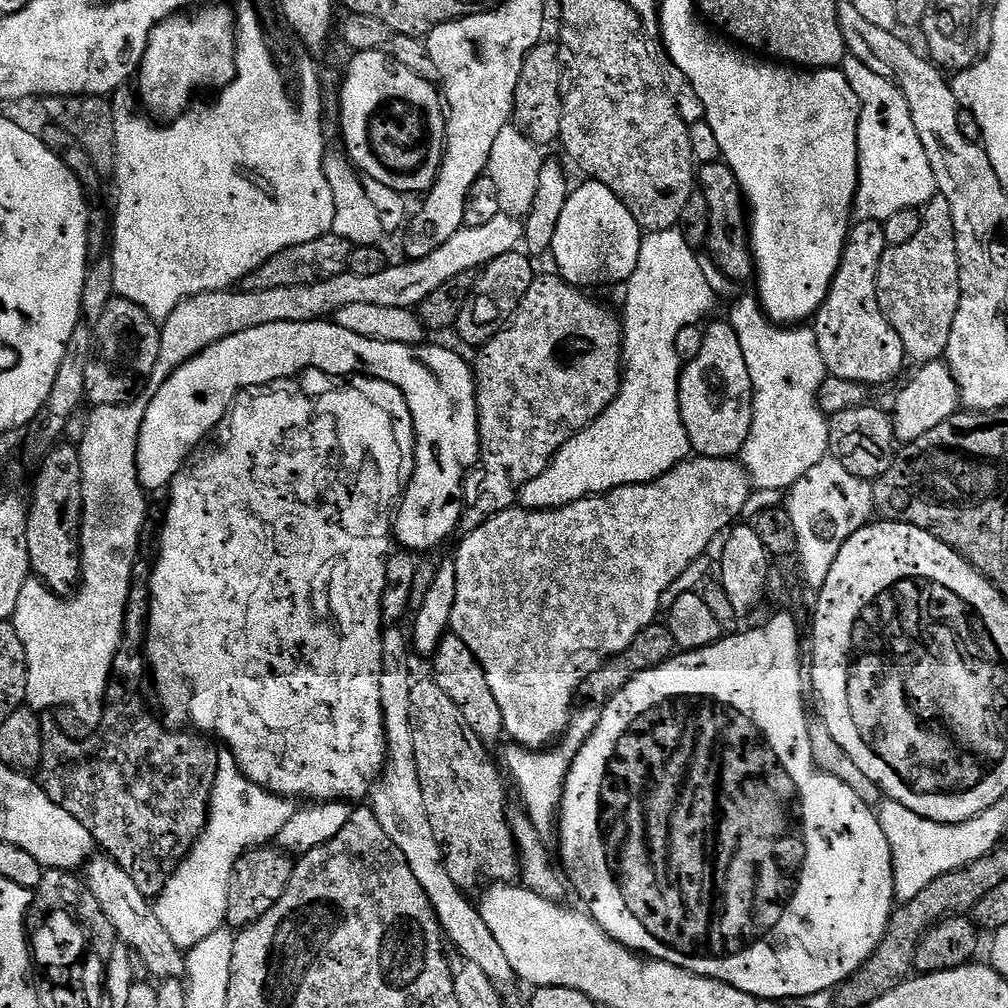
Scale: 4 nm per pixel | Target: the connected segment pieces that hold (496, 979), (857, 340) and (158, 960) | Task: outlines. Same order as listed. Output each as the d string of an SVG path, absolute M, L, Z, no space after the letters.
M398 626L385 629L382 642L382 706L384 729L387 734L388 758L383 773L368 795L372 812L378 818L382 830L390 840L398 846L406 860L410 862L410 870L418 878L418 884L427 894L432 908L439 918L441 929L447 939L458 948L463 959L474 962L485 971L486 976L494 982L496 989L505 1001L516 994L520 981L514 974L513 966L507 961L502 946L494 940L494 934L486 925L479 909L466 898L467 893L459 888L450 877L444 860L444 850L437 842L434 828L430 826L429 815L422 799L421 783L418 780L417 758L414 755L414 736L412 719L410 718L410 690L414 683L414 675L410 672L410 654L412 648L409 637Z
M862 220L851 225L830 290L814 317L818 350L827 375L873 386L894 379L906 365L902 338L898 338L878 306L878 266L886 249L888 243L881 221Z
M103 854L93 855L86 865L86 879L94 898L98 898L98 906L102 906L106 918L110 918L110 926L114 926L119 943L127 945L146 962L152 978L157 981L175 980L185 975L185 953L176 940L166 934L166 926L158 922L158 914L149 897L134 886L134 878L130 878L122 866Z

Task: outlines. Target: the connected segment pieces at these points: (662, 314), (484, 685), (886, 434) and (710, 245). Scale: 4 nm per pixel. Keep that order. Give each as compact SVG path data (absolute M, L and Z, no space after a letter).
M679 227L661 232L649 232L641 239L640 253L638 254L638 266L634 270L632 277L626 282L628 293L624 296L624 312L622 311L622 375L620 378L620 393L610 402L610 406L598 417L593 424L577 432L557 450L553 456L548 469L538 478L534 478L530 483L525 484L518 493L518 500L525 508L560 508L563 504L569 504L575 500L580 500L584 496L599 496L601 492L609 492L615 488L621 488L627 484L648 484L669 472L671 468L679 464L680 461L689 459L690 445L686 426L682 422L680 413L680 373L682 371L682 361L678 358L678 350L674 350L674 338L678 338L678 330L682 330L688 324L700 324L703 316L712 308L714 293L710 290L710 282L706 282L706 277L702 275L702 269L698 266L696 257L697 249L686 242L683 231Z
M445 634L432 653L430 663L432 663L431 675L442 686L442 690L446 690L446 694L454 698L454 706L462 710L470 730L478 734L483 744L495 746L500 739L505 739L502 709L498 706L493 691L490 690L490 682L486 682L486 670L482 670L478 658L474 658L470 646L466 646L466 642L462 642L462 638L455 634Z
M851 408L834 414L828 421L828 450L831 459L838 461L850 474L869 482L878 479L890 470L898 455L896 431L892 428L892 418L880 408Z
M717 162L705 164L698 172L698 190L706 198L706 206L710 206L710 226L706 251L712 261L734 282L753 279L754 257L750 239L750 216L746 211L746 197L742 191L742 181L736 173L728 169L727 163Z

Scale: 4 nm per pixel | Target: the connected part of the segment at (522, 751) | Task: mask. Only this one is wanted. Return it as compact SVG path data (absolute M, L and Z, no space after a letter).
M586 704L573 713L564 737L546 749L527 749L523 745L513 745L504 754L507 775L512 778L520 792L523 807L534 822L535 829L545 840L551 839L556 830L561 798L566 794L568 775L575 767L575 759L583 753L585 742L591 739L600 725L602 710L599 705Z

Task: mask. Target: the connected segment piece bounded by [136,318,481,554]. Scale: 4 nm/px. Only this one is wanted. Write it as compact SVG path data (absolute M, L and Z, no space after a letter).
M328 318L306 322L270 322L266 326L254 326L250 330L230 334L181 364L178 370L174 370L174 374L170 374L170 378L164 380L164 385L157 392L151 393L146 418L142 418L138 434L136 465L140 485L148 494L159 488L168 488L178 473L184 471L193 453L215 433L221 418L243 388L262 386L274 380L291 380L310 368L341 378L363 374L398 386L410 406L410 414L416 427L416 469L413 470L410 482L394 512L394 536L401 549L411 550L416 554L431 553L428 552L431 548L446 543L455 534L456 527L461 527L462 507L460 508L459 500L460 491L464 488L464 471L475 460L477 463L481 455L473 365L469 361L467 364L458 353L451 352L448 348L439 348L436 344L428 343L378 342L374 338L362 338L362 334L353 334L351 330L342 330L342 326Z

